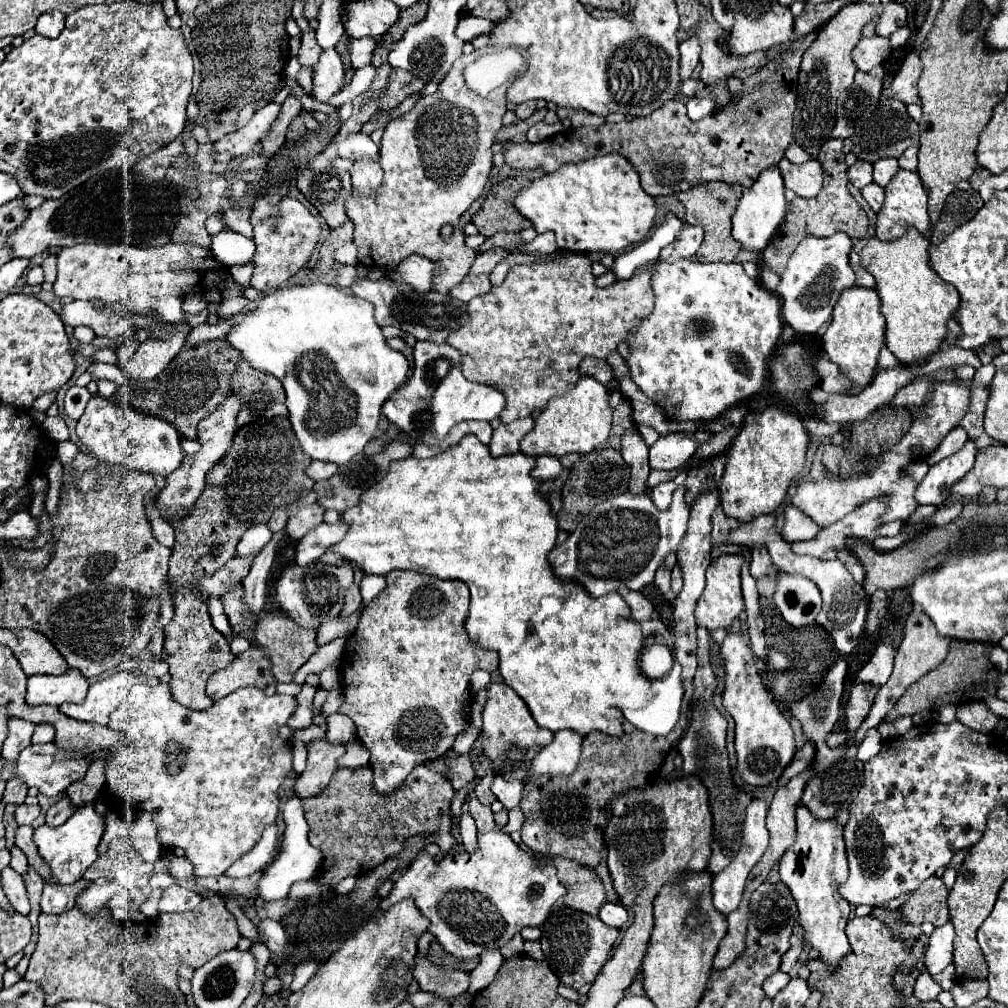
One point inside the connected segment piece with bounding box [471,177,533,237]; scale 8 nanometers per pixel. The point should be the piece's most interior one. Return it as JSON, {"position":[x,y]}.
{"position":[498,213]}

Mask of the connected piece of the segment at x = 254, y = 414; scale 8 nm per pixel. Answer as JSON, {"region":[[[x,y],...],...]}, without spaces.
{"region":[[[241,361],[235,369],[231,391],[241,399],[241,413],[237,419],[239,427],[251,421],[287,415],[283,385],[273,375],[255,371],[247,361]]]}

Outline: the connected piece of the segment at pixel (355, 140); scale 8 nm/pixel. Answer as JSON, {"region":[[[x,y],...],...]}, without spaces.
{"region":[[[351,133],[339,143],[339,157],[359,161],[359,159],[379,159],[379,145],[371,141],[369,135]]]}

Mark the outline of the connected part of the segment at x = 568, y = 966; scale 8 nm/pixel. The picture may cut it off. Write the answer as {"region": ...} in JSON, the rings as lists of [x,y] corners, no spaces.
{"region":[[[561,907],[551,913],[551,917],[543,925],[541,947],[549,961],[551,971],[563,981],[565,985],[579,989],[585,983],[593,983],[601,973],[601,967],[609,961],[611,949],[619,937],[617,929],[603,925],[597,917],[591,917],[581,911],[573,911],[569,907]]]}

